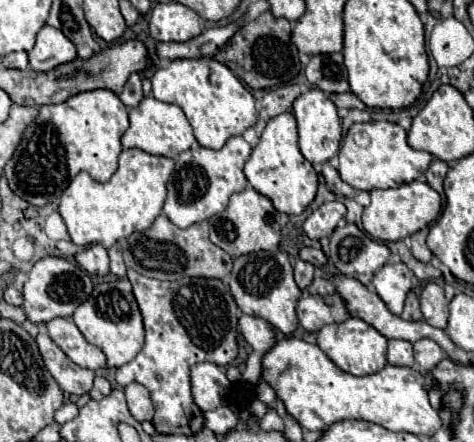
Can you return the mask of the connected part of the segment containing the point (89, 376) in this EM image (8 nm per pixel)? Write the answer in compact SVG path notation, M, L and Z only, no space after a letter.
M39 333L37 335L37 345L41 351L41 357L49 369L49 373L55 377L55 381L59 381L61 389L71 393L71 395L85 395L91 391L93 387L93 377L95 371L79 367L77 363L73 363L49 337L47 333Z

